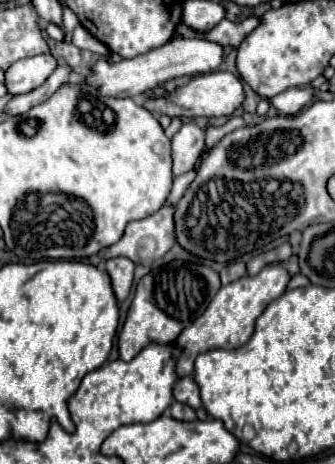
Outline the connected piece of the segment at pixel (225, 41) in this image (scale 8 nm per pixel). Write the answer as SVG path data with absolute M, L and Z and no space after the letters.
M247 17L241 23L233 23L229 19L223 19L213 31L207 33L207 39L217 41L225 47L239 47L241 41L257 27L261 25L261 17Z

